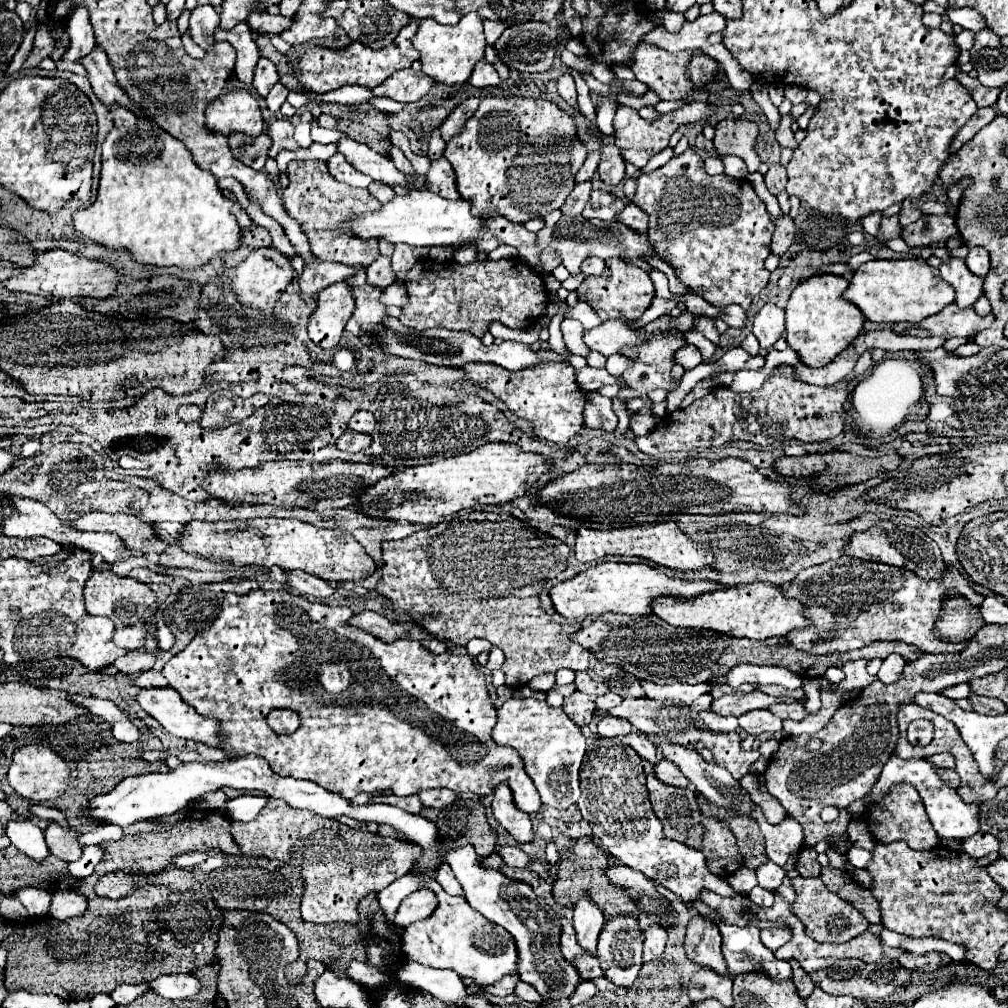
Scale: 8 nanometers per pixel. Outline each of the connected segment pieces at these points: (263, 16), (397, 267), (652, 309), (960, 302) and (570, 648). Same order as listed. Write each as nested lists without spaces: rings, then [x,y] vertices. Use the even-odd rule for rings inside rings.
[[[252,13],[252,17],[248,19],[250,29],[260,35],[280,35],[284,29],[288,29],[290,23],[292,19],[270,13]]]
[[[400,243],[400,245],[396,245],[396,247],[394,247],[394,255],[392,255],[392,269],[394,269],[394,273],[396,273],[398,281],[404,281],[406,273],[412,269],[412,265],[414,265],[416,261],[418,261],[418,259],[414,257],[412,247],[408,247],[408,245],[404,245],[404,243]]]
[[[654,297],[650,306],[643,315],[635,321],[629,321],[628,324],[634,328],[642,328],[659,317],[668,314],[668,312],[675,307],[676,302],[674,300]]]
[[[958,257],[948,259],[940,265],[940,275],[946,283],[950,283],[956,289],[956,305],[960,309],[972,307],[976,299],[982,295],[982,279],[968,271],[966,263]]]
[[[422,529],[422,531],[412,533],[406,539],[386,541],[382,545],[384,569],[382,569],[382,577],[378,581],[376,591],[392,601],[396,615],[408,613],[432,637],[450,641],[452,645],[466,645],[470,639],[480,637],[480,639],[486,639],[492,645],[500,647],[506,657],[504,665],[502,665],[502,673],[506,675],[506,687],[510,687],[510,689],[526,685],[532,677],[542,675],[542,673],[556,673],[558,669],[572,669],[574,673],[578,673],[578,671],[588,669],[590,653],[586,649],[582,649],[580,645],[576,645],[574,641],[570,641],[570,635],[576,629],[570,625],[562,627],[562,625],[554,623],[550,619],[550,615],[544,613],[544,609],[540,609],[540,599],[536,595],[536,591],[540,591],[540,587],[528,585],[528,589],[516,591],[514,597],[460,597],[460,593],[448,593],[448,589],[444,589],[444,585],[440,585],[440,581],[436,581],[436,577],[432,577],[432,541],[436,541],[436,537],[432,537],[432,533],[428,533],[428,529]]]

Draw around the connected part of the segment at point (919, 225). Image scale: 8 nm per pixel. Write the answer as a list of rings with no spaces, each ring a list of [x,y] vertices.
[[[922,215],[916,223],[902,229],[902,239],[910,247],[928,247],[946,241],[958,233],[950,215]]]

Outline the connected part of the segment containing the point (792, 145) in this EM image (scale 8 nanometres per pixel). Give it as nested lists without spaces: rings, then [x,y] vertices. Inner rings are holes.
[[[784,115],[782,121],[780,121],[780,129],[776,131],[776,139],[778,139],[778,143],[782,147],[788,147],[788,149],[796,149],[798,147],[796,139],[794,139],[794,133],[790,131],[790,125],[794,121],[796,121],[796,117],[792,117],[792,115]]]

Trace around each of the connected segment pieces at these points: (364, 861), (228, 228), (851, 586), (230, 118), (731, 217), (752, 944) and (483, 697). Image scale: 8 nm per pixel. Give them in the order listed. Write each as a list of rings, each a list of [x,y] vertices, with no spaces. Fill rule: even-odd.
[[[268,799],[254,821],[232,821],[230,833],[244,855],[280,859],[296,869],[304,881],[302,919],[310,923],[344,921],[356,925],[358,903],[368,893],[380,893],[392,881],[400,879],[412,869],[422,849],[408,841],[380,837],[350,829],[334,819],[316,817],[304,809],[292,809],[280,799]]]
[[[140,121],[132,127],[114,127],[102,145],[102,173],[98,197],[92,207],[76,211],[72,215],[76,233],[86,239],[104,245],[108,249],[124,249],[134,261],[156,267],[180,267],[196,269],[206,265],[218,253],[236,251],[242,241],[242,227],[230,213],[232,199],[224,199],[212,173],[202,171],[194,161],[186,145],[164,133],[164,129]]]
[[[842,555],[836,561],[800,571],[786,585],[784,597],[804,603],[804,617],[808,617],[810,627],[796,629],[784,639],[796,649],[812,655],[862,649],[874,641],[904,641],[916,645],[924,653],[954,653],[964,649],[968,641],[948,643],[940,641],[932,633],[944,595],[952,589],[964,593],[972,605],[980,605],[984,601],[984,597],[978,595],[954,567],[946,567],[942,581],[930,579],[926,583],[906,569]]]
[[[244,89],[220,95],[206,109],[206,129],[226,137],[232,133],[258,137],[264,131],[264,121],[256,97]]]
[[[694,149],[684,151],[680,157],[670,159],[664,167],[638,177],[634,203],[648,215],[648,241],[656,245],[656,253],[666,261],[676,277],[682,281],[688,293],[704,297],[714,307],[726,307],[736,303],[744,309],[750,307],[752,299],[766,287],[770,273],[764,267],[770,255],[770,241],[774,225],[768,217],[766,205],[754,193],[746,179],[732,179],[728,175],[710,177],[704,171],[704,161]]]
[[[710,915],[722,935],[722,955],[728,963],[730,975],[748,973],[752,969],[764,971],[772,977],[772,981],[788,981],[792,977],[792,969],[788,961],[778,961],[770,949],[766,949],[760,941],[760,929],[754,925],[736,927],[724,923],[720,917]]]
[[[252,591],[248,595],[226,595],[222,603],[220,617],[212,623],[212,627],[196,635],[190,645],[174,655],[162,669],[162,675],[168,679],[170,687],[180,693],[184,703],[194,707],[204,717],[214,717],[220,721],[222,733],[224,733],[224,751],[232,753],[236,757],[240,755],[260,755],[264,757],[272,771],[280,777],[294,777],[294,779],[306,779],[316,781],[316,785],[340,793],[344,799],[352,799],[358,793],[380,793],[380,791],[392,791],[394,795],[406,797],[406,795],[418,795],[424,789],[452,789],[454,793],[474,793],[474,795],[490,795],[500,783],[508,783],[512,789],[514,805],[532,815],[540,809],[540,795],[536,793],[536,787],[532,785],[532,779],[524,771],[524,763],[520,761],[518,753],[512,747],[502,747],[492,741],[492,729],[496,725],[496,709],[492,701],[488,699],[488,689],[484,681],[484,673],[478,669],[478,665],[468,655],[432,655],[426,651],[418,641],[412,639],[398,639],[394,643],[382,643],[380,639],[372,637],[370,633],[348,627],[348,619],[352,617],[352,611],[348,607],[330,607],[324,603],[310,603],[306,597],[290,595],[288,591]],[[272,709],[292,709],[300,715],[300,727],[292,735],[278,735],[274,733],[266,717]]]

